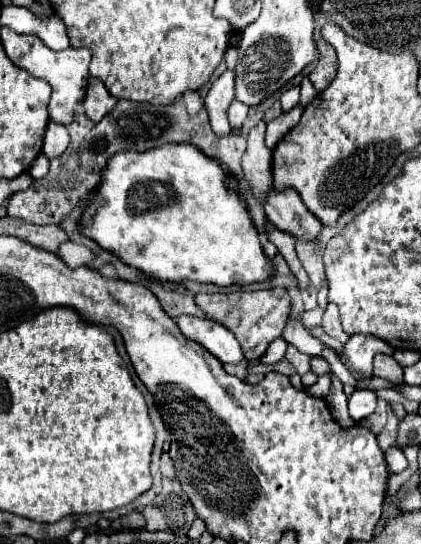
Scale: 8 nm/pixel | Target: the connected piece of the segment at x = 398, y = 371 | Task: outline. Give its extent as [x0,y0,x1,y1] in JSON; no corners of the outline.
[372,353,404,383]

